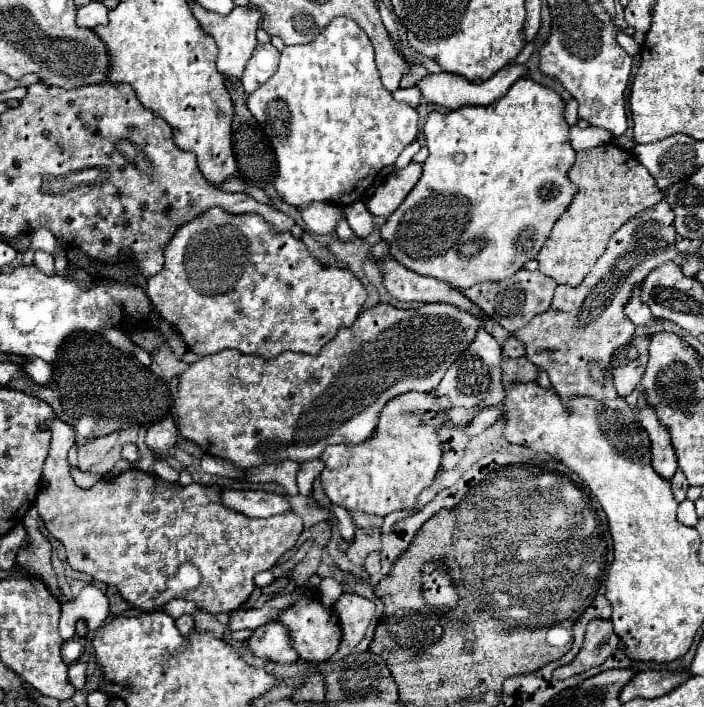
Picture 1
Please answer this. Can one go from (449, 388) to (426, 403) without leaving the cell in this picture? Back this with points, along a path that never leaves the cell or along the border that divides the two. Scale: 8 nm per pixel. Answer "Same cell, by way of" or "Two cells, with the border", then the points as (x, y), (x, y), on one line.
Two cells, with the border (434, 392), (438, 396), (438, 398), (449, 400), (449, 405), (446, 408), (446, 414), (442, 422)

